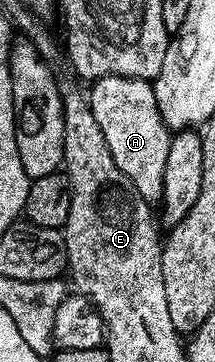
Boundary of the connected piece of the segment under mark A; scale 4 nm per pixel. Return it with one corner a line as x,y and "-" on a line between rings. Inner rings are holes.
106,76
90,85
89,99
93,118
97,118
101,134
105,134
105,143
109,145
109,154
113,154
113,162
117,162
117,170
129,178
143,200
152,206
158,205
163,198
165,157
169,154
172,133
157,108
154,83
141,78

